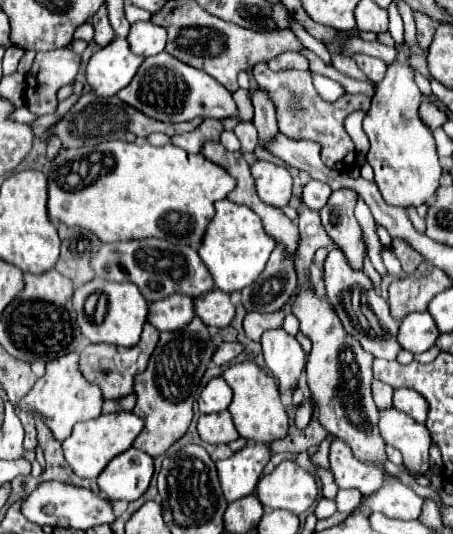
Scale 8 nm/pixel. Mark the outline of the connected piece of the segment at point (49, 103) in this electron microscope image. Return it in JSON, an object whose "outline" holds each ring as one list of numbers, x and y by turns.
{"outline":[[69,45,39,51,31,71,27,73,27,89,25,89,25,105,35,115,53,113,57,107,57,91,73,83,77,69,81,63,81,55,75,53]]}

